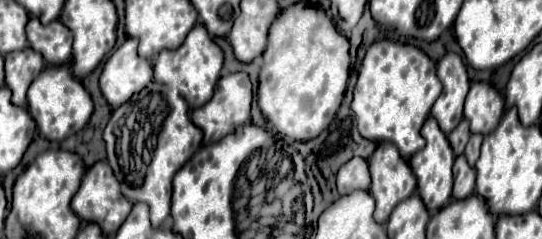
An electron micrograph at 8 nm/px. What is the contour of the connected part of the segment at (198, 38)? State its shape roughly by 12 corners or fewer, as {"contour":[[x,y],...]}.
{"contour":[[197,24],[177,52],[159,52],[157,82],[195,110],[211,100],[223,50]]}

